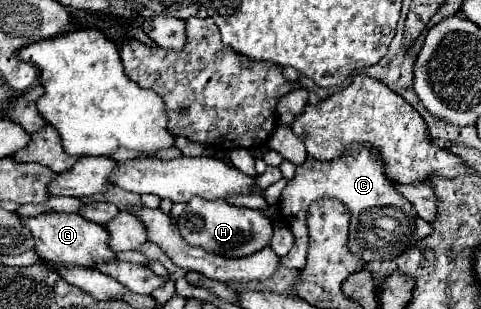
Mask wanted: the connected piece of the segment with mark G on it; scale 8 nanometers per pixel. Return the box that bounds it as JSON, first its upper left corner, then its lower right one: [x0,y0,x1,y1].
[23,212,117,268]

